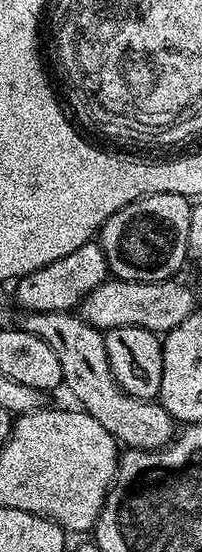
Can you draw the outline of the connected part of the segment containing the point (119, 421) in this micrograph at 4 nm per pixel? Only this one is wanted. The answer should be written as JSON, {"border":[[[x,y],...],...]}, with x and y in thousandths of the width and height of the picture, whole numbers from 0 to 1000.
{"border":[[[168,563],[114,572],[114,598],[208,611],[267,632],[287,656],[307,659],[312,699],[381,723],[391,736],[525,784],[569,792],[579,804],[658,817],[782,817],[827,810],[881,774],[847,752],[812,746],[787,726],[688,723],[634,716],[574,696],[525,647],[515,601],[450,592],[391,569],[356,563]]]}

